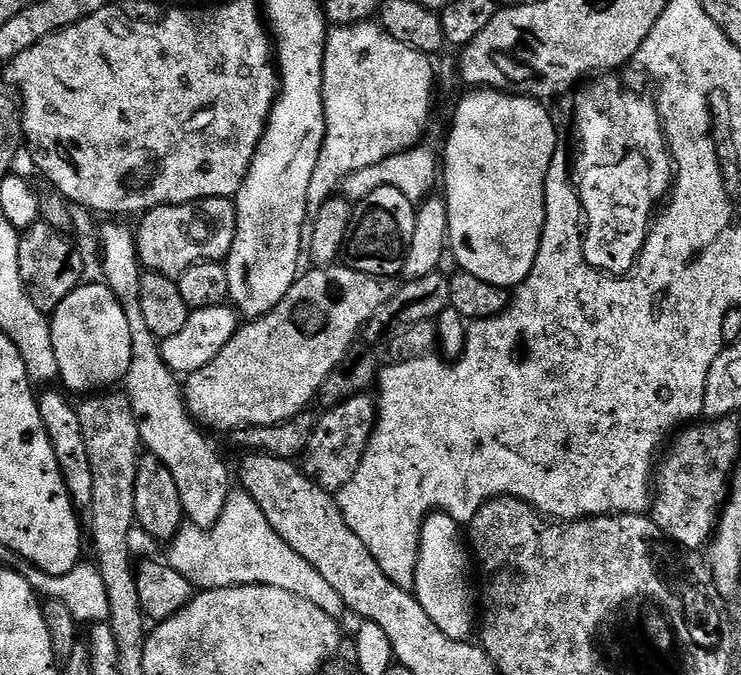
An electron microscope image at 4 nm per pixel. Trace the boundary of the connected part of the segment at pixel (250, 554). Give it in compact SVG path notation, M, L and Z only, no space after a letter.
M229 491L226 506L213 528L185 523L167 548L166 563L192 583L193 589L233 588L239 584L278 586L278 590L290 590L290 594L314 602L314 606L326 610L326 614L337 618L345 615L338 590L334 590L302 554L294 554L294 550L274 534L274 526L266 522L266 514L258 510L258 502L254 502L246 491Z

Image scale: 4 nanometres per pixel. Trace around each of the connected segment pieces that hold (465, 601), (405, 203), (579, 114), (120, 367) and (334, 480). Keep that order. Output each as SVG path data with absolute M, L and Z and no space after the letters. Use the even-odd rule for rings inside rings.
M433 512L424 519L420 531L420 549L416 555L414 595L422 610L430 614L430 622L446 634L446 638L468 640L478 624L478 604L474 599L474 564L466 547L462 526L445 512Z
M376 186L367 193L364 199L359 201L352 209L352 221L348 227L348 233L344 239L342 260L347 267L362 274L370 274L381 278L396 278L403 270L404 256L410 250L411 238L414 236L417 205L406 198L406 194L394 190L390 186Z
M596 78L575 89L572 120L576 123L576 140L580 143L579 167L614 166L640 153L652 171L653 197L667 197L674 183L674 165L668 142L664 138L664 126L660 123L656 101L651 95L639 96L636 92L624 92L623 86L612 79L616 78Z
M102 282L81 284L55 309L51 315L50 323L55 357L60 372L59 379L68 389L90 394L113 387L110 385L118 380L123 381L127 377L133 358L133 338L130 336L130 326L123 304L106 284Z
M371 395L355 396L338 406L327 409L320 421L315 421L310 442L306 446L302 457L302 470L318 486L322 486L330 493L339 493L350 478L358 470L364 457L366 446L372 437L376 425L375 399ZM304 463L304 464L303 464Z

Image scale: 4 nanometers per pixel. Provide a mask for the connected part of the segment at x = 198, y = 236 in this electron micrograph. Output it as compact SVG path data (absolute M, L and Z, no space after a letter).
M219 196L209 200L195 200L189 204L167 204L151 208L139 217L140 228L136 233L136 257L140 260L141 269L157 272L163 276L178 278L187 268L195 264L205 264L211 260L227 261L230 250L234 246L236 233L236 205L231 199Z

